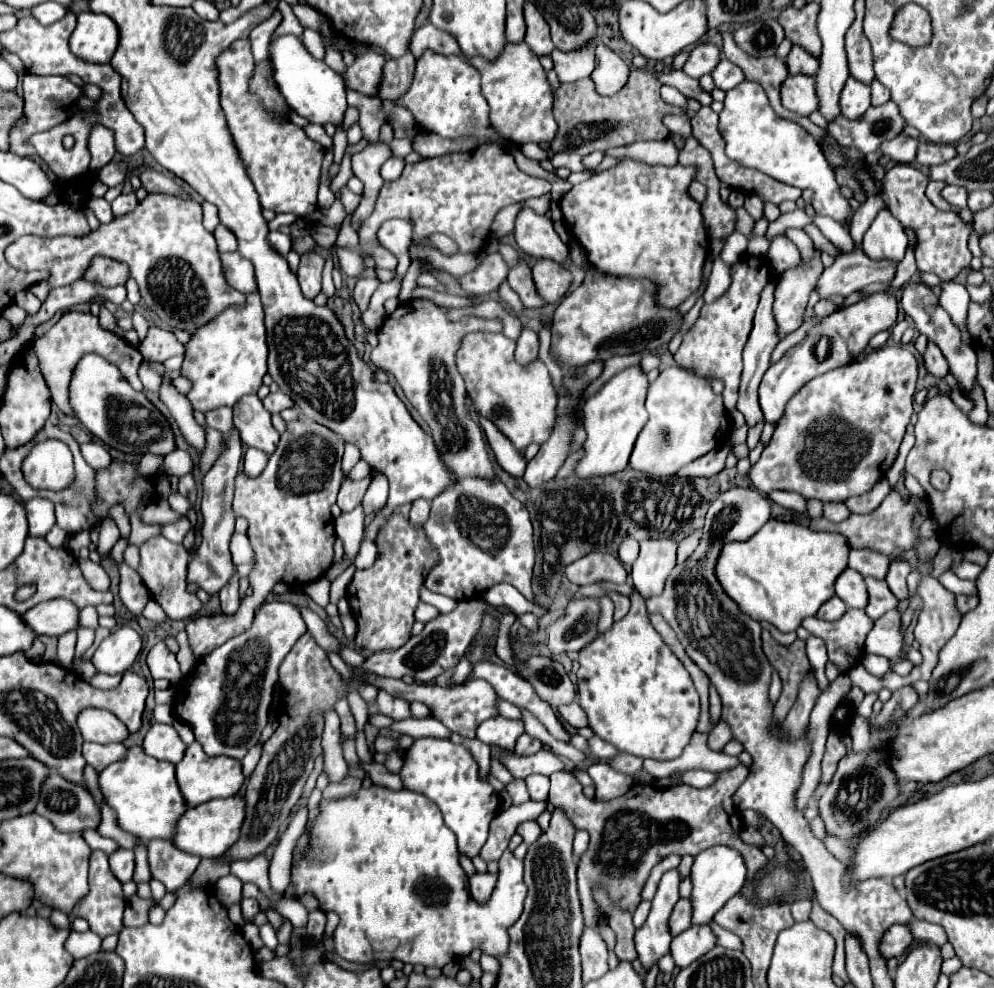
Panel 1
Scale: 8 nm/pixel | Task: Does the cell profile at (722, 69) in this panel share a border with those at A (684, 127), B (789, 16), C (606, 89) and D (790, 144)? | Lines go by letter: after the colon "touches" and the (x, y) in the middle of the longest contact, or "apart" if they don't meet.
A: apart
B: apart
C: apart
D: touches (735, 85)

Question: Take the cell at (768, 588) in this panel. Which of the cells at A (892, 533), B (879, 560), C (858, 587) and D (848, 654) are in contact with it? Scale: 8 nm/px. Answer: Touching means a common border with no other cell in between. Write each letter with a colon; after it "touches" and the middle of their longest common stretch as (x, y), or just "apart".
A: touches (831, 532)
B: touches (847, 557)
C: touches (836, 579)
D: touches (807, 617)

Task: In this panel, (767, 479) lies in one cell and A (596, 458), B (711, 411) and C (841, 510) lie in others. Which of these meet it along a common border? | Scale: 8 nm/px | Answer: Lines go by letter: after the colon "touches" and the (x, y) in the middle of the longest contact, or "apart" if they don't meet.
A: apart
B: apart
C: touches (834, 502)

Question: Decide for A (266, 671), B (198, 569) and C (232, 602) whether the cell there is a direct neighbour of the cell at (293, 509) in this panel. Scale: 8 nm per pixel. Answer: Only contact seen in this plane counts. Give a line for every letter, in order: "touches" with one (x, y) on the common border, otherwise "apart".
A: touches (235, 635)
B: touches (233, 496)
C: touches (234, 612)

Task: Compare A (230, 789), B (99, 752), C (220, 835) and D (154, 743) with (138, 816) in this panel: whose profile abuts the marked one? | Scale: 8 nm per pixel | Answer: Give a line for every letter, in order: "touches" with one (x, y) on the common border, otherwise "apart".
A: touches (180, 788)
B: touches (115, 761)
C: touches (177, 820)
D: touches (155, 757)

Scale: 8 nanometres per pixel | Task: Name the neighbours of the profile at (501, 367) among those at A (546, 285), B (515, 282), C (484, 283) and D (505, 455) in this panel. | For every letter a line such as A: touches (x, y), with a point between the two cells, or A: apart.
A: apart
B: apart
C: apart
D: touches (503, 434)

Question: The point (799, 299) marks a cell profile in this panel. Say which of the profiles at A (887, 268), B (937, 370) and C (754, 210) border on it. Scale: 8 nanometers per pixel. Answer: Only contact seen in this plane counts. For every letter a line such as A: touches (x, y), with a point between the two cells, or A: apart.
A: touches (818, 278)
B: apart
C: apart

